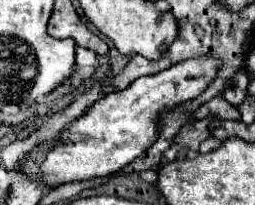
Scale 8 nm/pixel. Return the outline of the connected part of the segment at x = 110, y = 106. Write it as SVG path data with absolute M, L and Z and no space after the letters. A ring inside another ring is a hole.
M213 57L187 59L181 65L173 65L161 73L139 77L123 91L105 95L79 119L69 123L55 141L39 143L23 163L23 173L29 179L41 181L47 189L117 173L157 139L159 113L197 97L209 85L209 81L215 79L217 65L219 61Z

